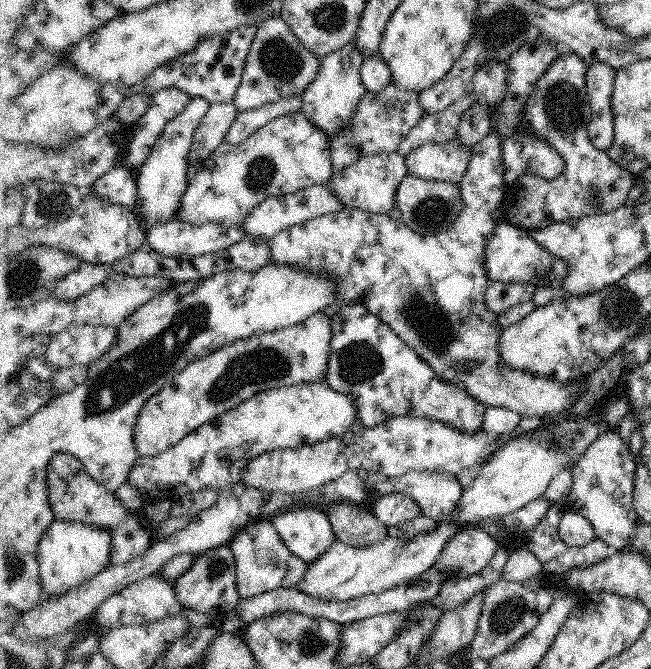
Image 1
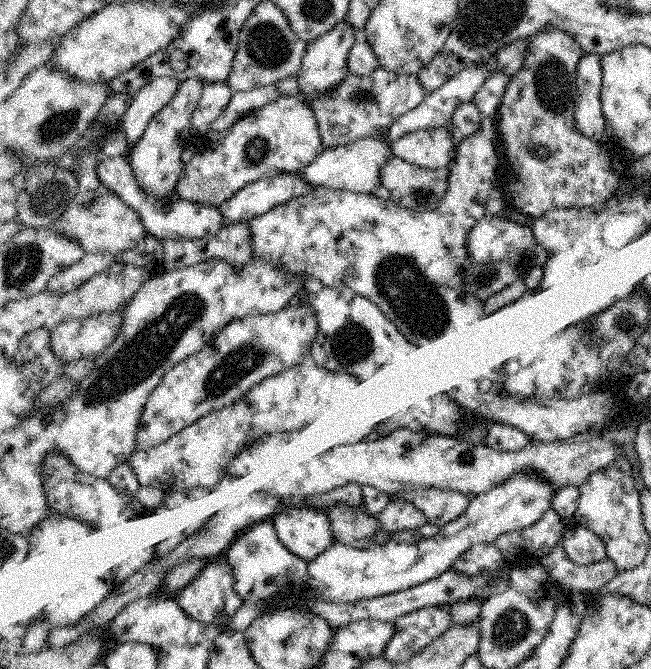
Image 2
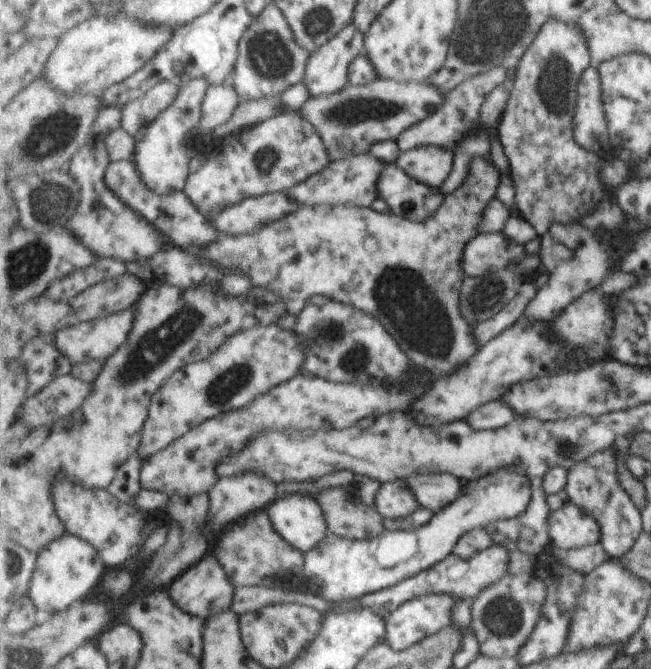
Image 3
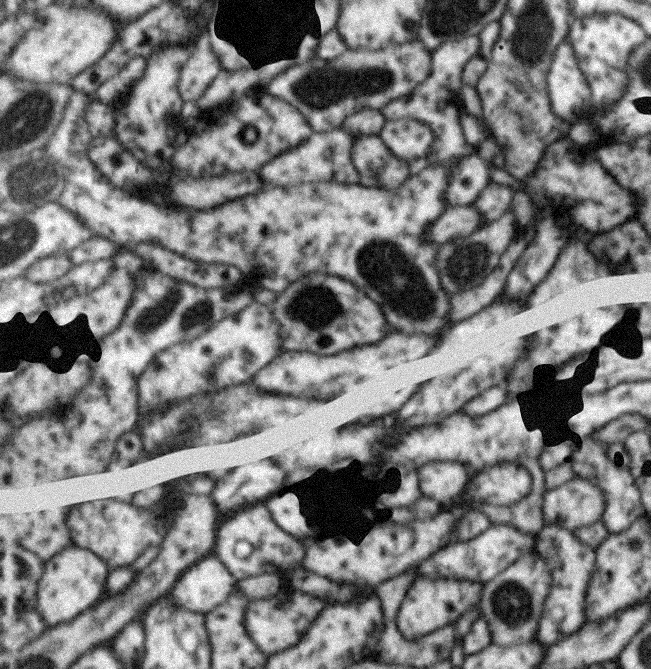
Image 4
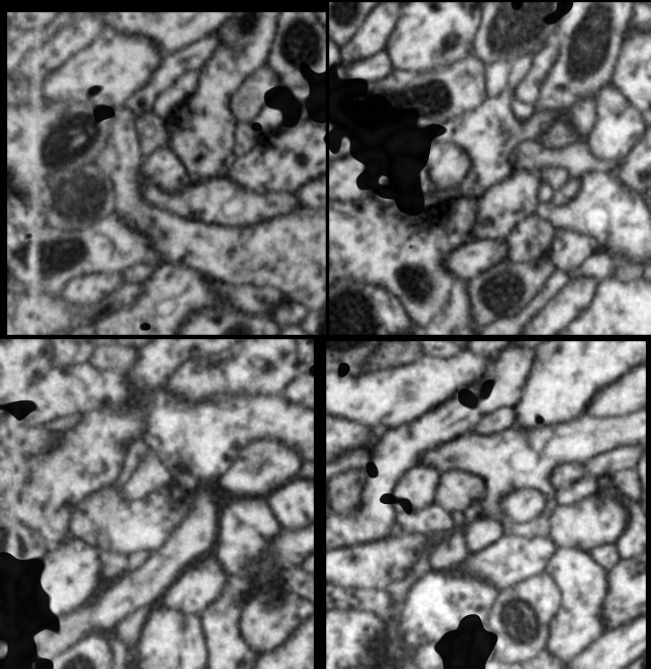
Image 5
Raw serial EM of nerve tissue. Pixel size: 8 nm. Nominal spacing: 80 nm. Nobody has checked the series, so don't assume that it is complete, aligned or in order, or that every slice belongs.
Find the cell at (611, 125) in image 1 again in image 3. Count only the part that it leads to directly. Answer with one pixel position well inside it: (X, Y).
(592, 125)

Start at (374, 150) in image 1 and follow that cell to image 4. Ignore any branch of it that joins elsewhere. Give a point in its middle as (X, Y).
(327, 92)

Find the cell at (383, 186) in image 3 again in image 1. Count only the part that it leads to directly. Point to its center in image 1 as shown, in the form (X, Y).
(429, 207)

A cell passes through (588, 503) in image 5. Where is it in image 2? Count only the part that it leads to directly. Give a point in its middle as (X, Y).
(583, 546)

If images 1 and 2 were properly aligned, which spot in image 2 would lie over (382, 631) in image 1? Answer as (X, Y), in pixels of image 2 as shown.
(384, 635)

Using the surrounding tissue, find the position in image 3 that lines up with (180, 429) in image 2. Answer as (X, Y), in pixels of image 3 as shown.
(183, 435)

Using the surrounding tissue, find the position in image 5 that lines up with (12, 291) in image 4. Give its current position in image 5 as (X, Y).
(57, 306)

